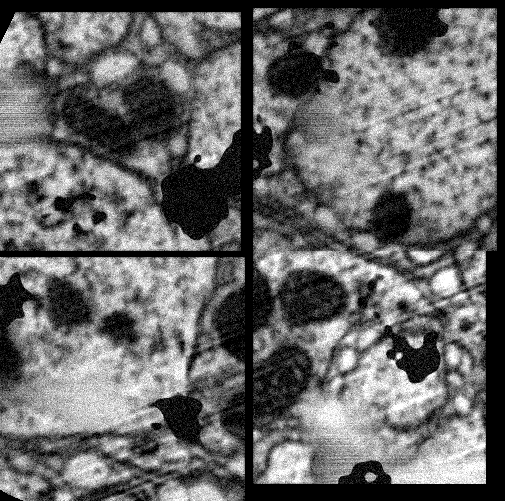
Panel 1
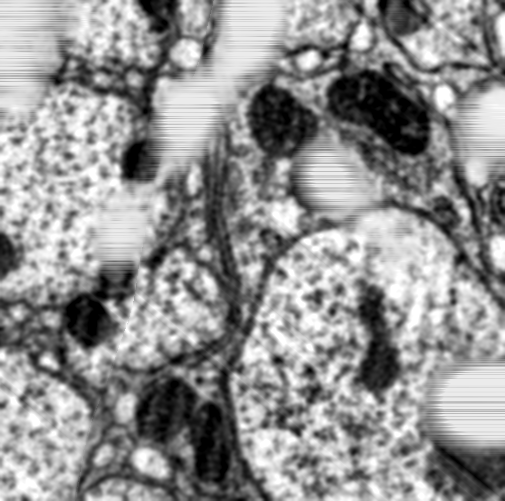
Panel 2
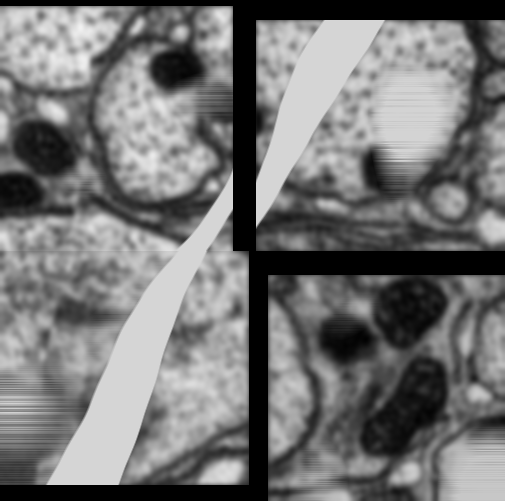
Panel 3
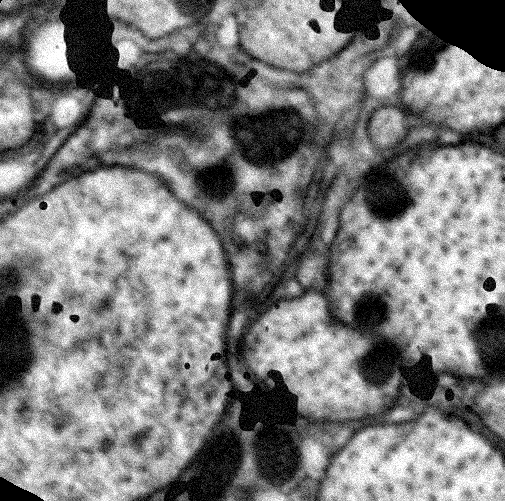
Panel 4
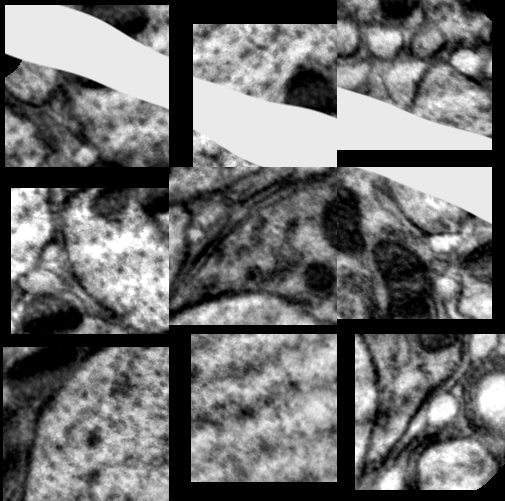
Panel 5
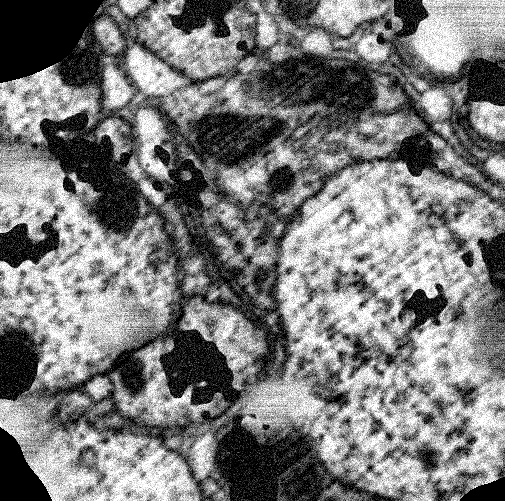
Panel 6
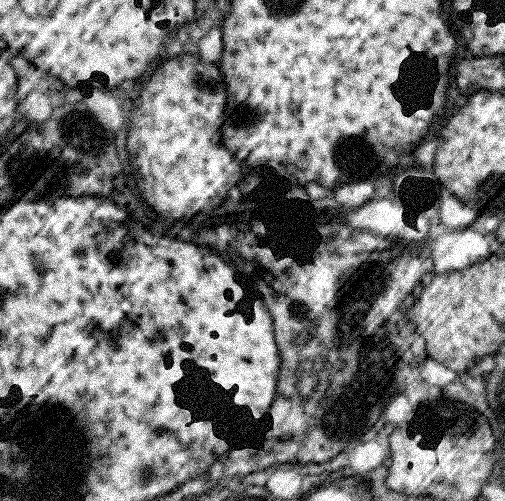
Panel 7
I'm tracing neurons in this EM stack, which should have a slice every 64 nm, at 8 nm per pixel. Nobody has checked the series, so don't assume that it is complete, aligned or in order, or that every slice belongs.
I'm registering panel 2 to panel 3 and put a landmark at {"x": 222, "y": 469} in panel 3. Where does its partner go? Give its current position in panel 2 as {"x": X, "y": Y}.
{"x": 501, "y": 254}

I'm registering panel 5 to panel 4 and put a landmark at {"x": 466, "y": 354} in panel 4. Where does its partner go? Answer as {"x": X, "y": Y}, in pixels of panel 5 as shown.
{"x": 95, "y": 98}

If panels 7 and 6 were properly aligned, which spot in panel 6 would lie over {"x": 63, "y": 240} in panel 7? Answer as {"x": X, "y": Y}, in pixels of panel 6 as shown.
{"x": 339, "y": 420}

